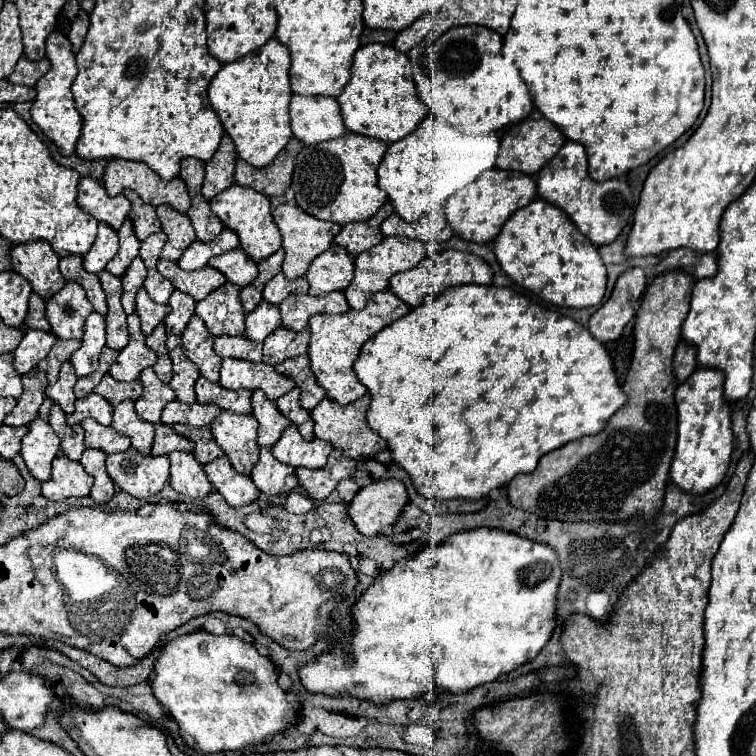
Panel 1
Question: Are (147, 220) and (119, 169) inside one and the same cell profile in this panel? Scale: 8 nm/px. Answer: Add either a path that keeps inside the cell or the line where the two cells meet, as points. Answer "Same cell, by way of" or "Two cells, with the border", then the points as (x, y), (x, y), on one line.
Two cells, with the border (123, 194), (126, 190), (134, 191), (146, 204), (152, 205), (156, 208)

